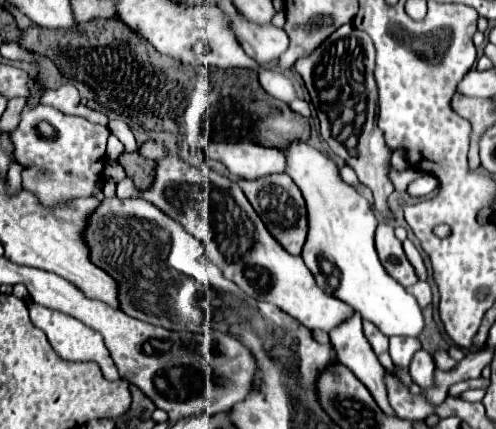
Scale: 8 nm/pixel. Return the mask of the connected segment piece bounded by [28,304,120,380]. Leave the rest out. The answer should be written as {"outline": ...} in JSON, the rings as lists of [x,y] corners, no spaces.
{"outline":[[[28,304],[28,311],[30,318],[32,318],[32,324],[34,324],[36,328],[40,328],[40,330],[46,334],[46,338],[48,338],[48,342],[52,344],[54,352],[56,352],[62,360],[68,360],[68,362],[94,362],[94,364],[98,364],[98,366],[102,368],[102,372],[104,372],[104,376],[106,376],[108,380],[118,380],[118,378],[120,378],[118,368],[114,366],[114,362],[112,362],[112,358],[110,358],[110,352],[108,352],[108,348],[106,348],[106,344],[104,344],[104,338],[102,338],[96,330],[84,326],[80,320],[76,320],[76,318],[64,314],[64,312],[50,310],[50,308],[46,308],[46,306]]]}

